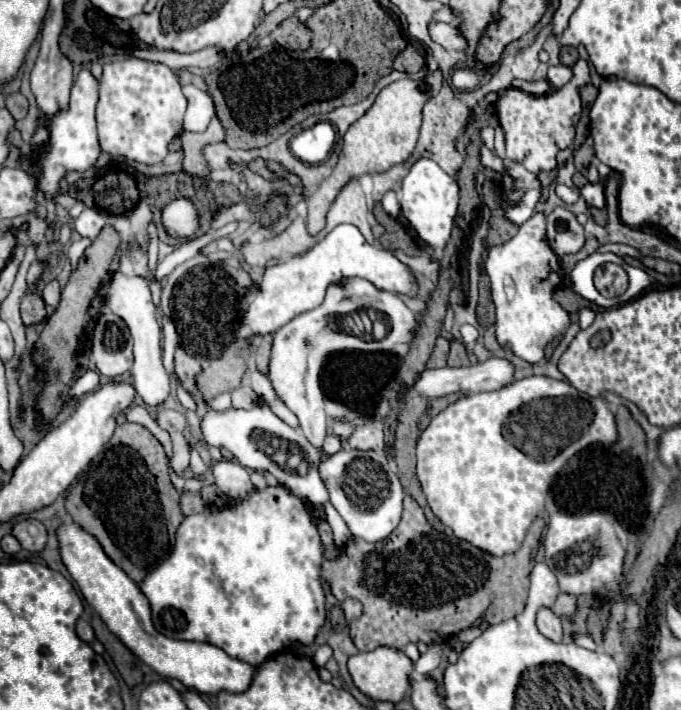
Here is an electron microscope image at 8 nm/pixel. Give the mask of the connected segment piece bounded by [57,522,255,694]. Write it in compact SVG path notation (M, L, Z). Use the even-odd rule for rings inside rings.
M59 524L57 528L59 552L61 560L67 566L73 580L79 584L81 594L91 604L91 608L103 618L109 630L121 638L121 642L139 656L147 666L151 666L157 674L165 678L175 678L183 682L187 688L195 688L199 694L217 694L221 690L227 692L243 692L251 684L253 666L241 660L227 656L221 648L205 644L205 642L183 642L183 640L169 640L161 636L151 622L151 610L145 594L139 586L105 556L97 538L85 532L77 524Z

